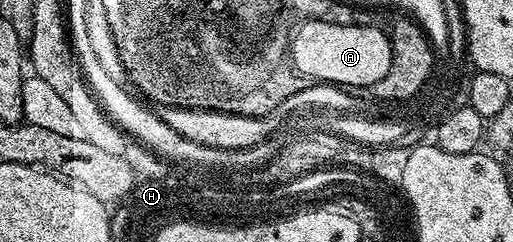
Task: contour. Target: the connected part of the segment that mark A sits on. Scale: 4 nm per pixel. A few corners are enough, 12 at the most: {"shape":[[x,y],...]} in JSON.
{"shape":[[305,23],[289,60],[315,83],[354,87],[383,77],[375,29]]}

